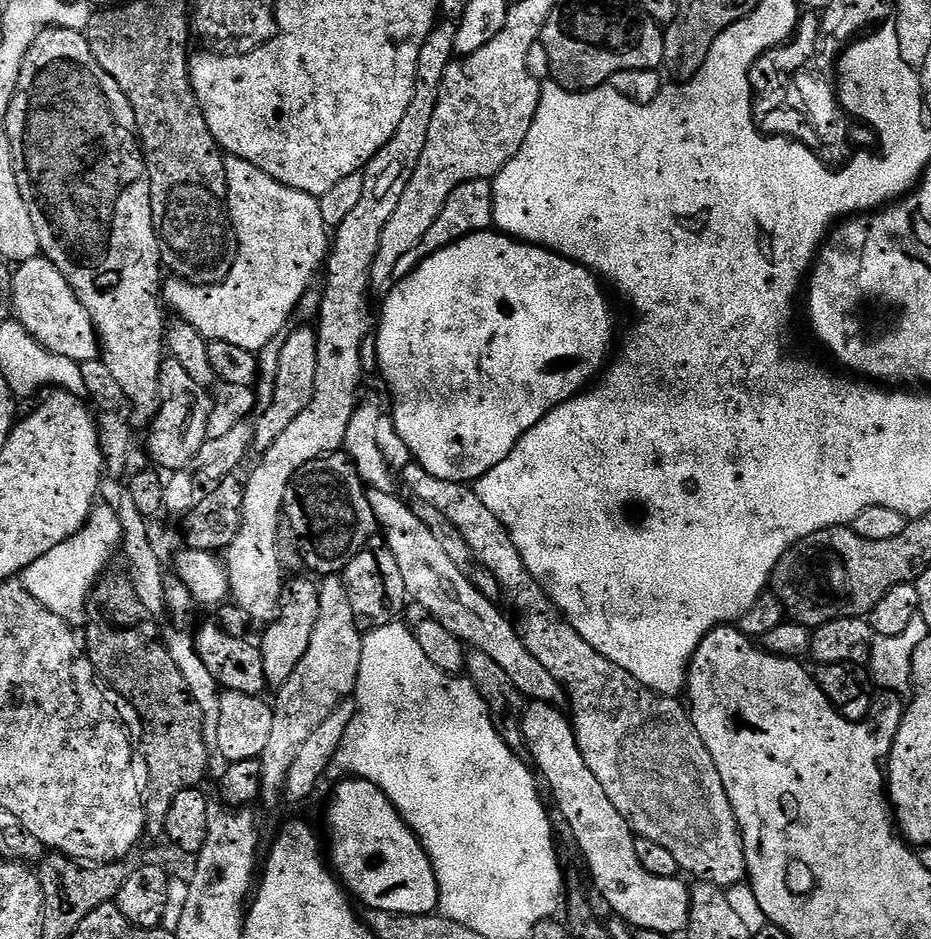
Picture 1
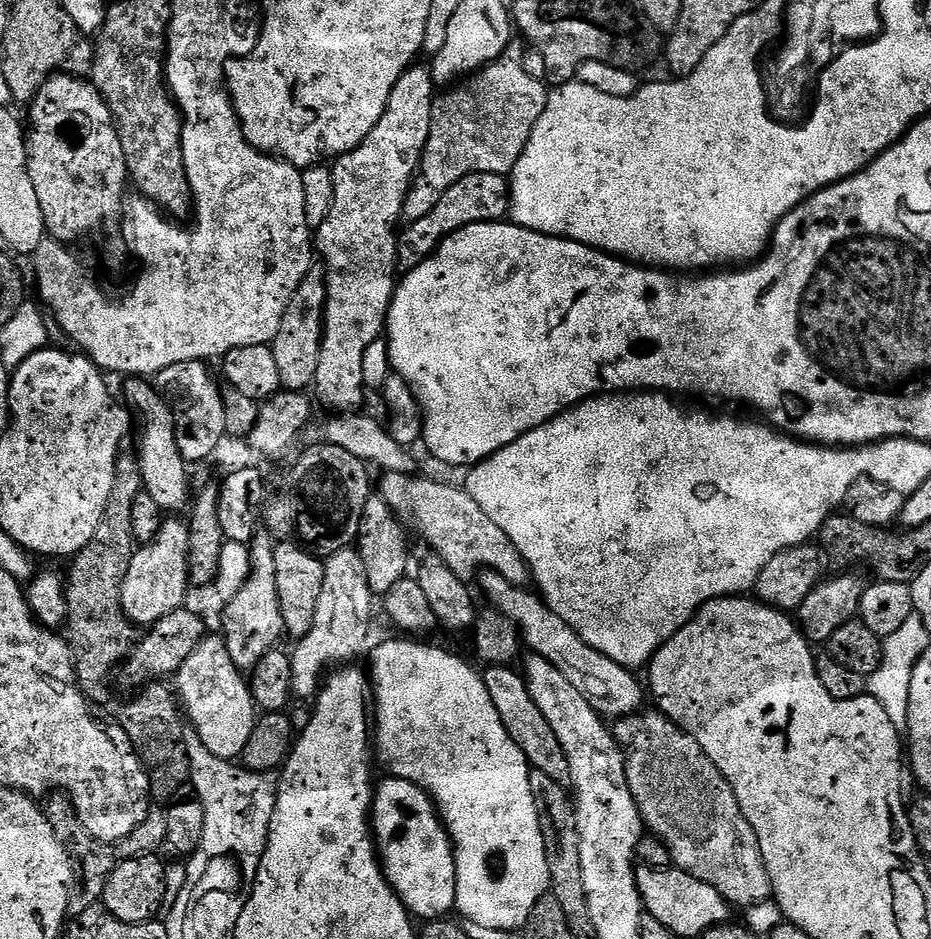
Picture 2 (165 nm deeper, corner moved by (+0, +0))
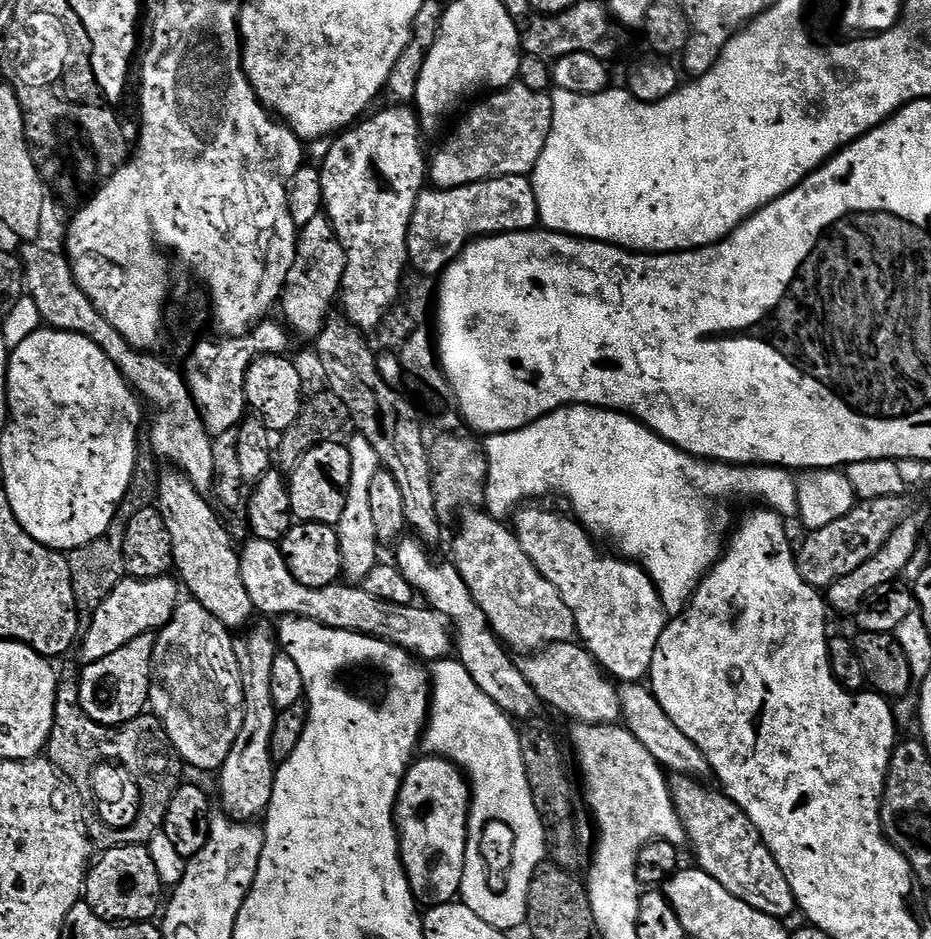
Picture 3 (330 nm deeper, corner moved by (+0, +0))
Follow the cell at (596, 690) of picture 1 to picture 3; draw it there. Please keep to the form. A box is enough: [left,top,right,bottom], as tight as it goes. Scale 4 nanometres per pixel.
[670,775,797,918]

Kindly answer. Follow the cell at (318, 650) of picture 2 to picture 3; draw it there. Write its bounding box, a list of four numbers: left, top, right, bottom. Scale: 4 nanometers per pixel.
[336,435,382,582]

